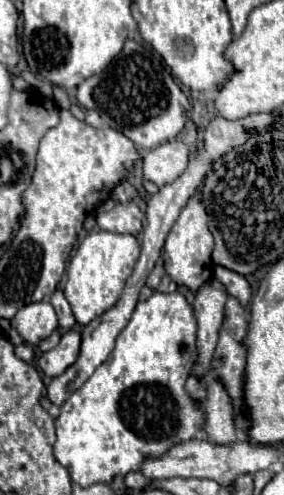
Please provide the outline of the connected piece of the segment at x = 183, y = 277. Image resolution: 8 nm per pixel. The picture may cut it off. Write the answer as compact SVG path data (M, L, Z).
M191 197L187 205L183 207L179 219L171 227L165 247L163 247L163 259L165 259L165 271L167 275L177 283L177 285L187 285L193 293L201 283L205 283L209 277L213 277L213 235L209 231L209 215L205 211L205 205L201 203L199 197Z

